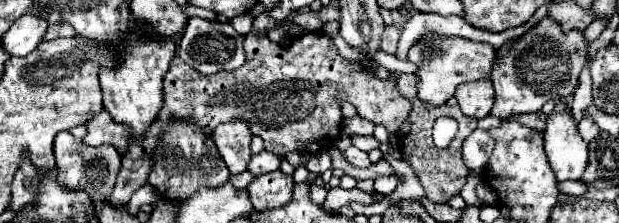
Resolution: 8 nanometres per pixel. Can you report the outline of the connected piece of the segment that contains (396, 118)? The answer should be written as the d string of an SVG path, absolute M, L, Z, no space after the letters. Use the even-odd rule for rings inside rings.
M248 32L244 36L244 50L246 64L242 68L232 72L222 70L210 76L198 74L178 56L172 58L172 66L164 78L166 102L162 114L146 132L142 144L128 146L118 182L108 198L110 204L126 206L130 196L148 184L152 154L170 120L190 120L204 134L210 134L220 122L244 120L250 132L264 140L268 152L284 158L288 152L316 154L330 150L340 136L342 102L354 104L362 118L386 126L390 134L396 134L412 112L412 102L398 92L394 74L388 80L380 80L374 72L344 60L334 42L324 34L306 32L284 46L272 42L266 32Z

